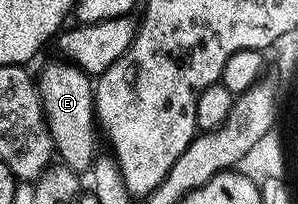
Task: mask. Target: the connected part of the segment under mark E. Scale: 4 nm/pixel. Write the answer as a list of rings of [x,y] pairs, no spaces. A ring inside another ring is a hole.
[[[64,60],[51,61],[37,73],[39,102],[43,104],[43,118],[51,132],[55,152],[62,164],[70,167],[74,173],[86,174],[92,168],[97,154],[97,118],[95,116],[95,91],[93,81],[78,66]]]

